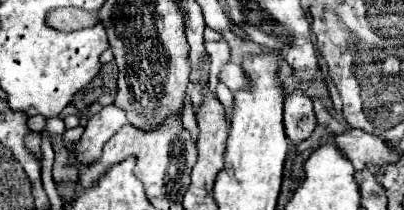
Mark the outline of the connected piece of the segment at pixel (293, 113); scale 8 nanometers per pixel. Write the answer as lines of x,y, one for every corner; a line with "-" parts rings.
295,90
285,98
283,124
285,124
285,134
289,142
293,142
293,146
301,144
305,138
311,136
317,120
313,112
313,102
305,92

